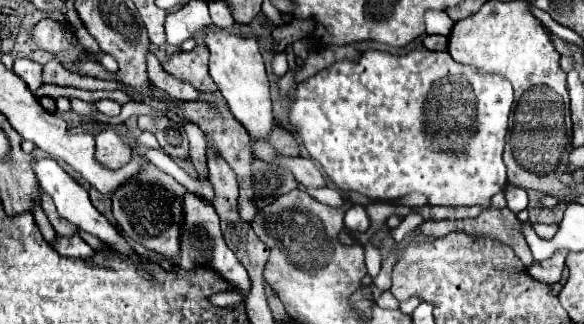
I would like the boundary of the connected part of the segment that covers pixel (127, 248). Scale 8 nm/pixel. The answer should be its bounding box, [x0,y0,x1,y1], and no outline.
[34,158,138,260]

